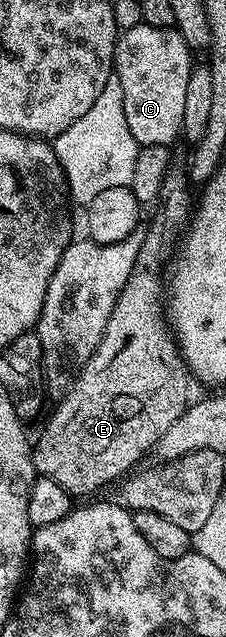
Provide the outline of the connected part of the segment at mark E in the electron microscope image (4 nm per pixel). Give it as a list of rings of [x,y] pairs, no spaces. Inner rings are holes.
[[[170,166],[164,177],[160,202],[157,204],[162,215],[156,216],[150,223],[150,232],[145,232],[130,280],[124,285],[112,309],[112,317],[108,317],[108,325],[104,325],[104,337],[100,337],[96,353],[88,357],[86,364],[74,376],[74,384],[57,400],[55,407],[58,408],[51,413],[46,428],[38,435],[38,440],[33,440],[35,472],[43,479],[56,481],[71,497],[90,495],[109,483],[117,484],[123,476],[133,472],[141,464],[138,462],[149,451],[151,454],[155,450],[160,437],[168,433],[168,428],[184,414],[191,402],[192,376],[182,360],[178,340],[174,337],[164,310],[164,276],[168,271],[168,260],[192,217],[192,203],[190,207],[190,195],[186,192],[186,187],[188,188],[187,168]]]

